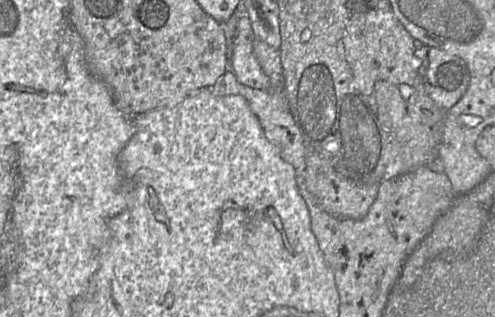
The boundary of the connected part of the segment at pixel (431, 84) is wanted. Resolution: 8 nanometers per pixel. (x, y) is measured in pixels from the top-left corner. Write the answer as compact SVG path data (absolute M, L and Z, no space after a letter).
M430 46L417 47L415 56L419 60L419 73L423 78L427 94L438 107L447 111L468 88L470 73L466 63L458 56Z

